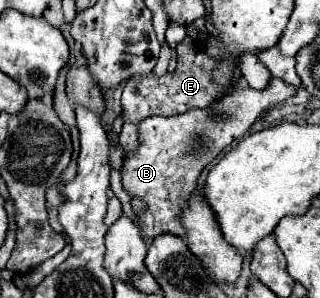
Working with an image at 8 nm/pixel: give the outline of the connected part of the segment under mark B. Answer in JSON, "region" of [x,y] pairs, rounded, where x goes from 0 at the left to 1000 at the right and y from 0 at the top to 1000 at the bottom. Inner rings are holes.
{"region":[[[850,265],[844,285],[819,305],[738,292],[663,366],[594,366],[544,393],[456,393],[456,406],[431,413],[431,493],[413,527],[388,534],[375,581],[388,641],[413,661],[438,661],[456,681],[456,701],[425,715],[425,755],[438,762],[444,795],[456,809],[475,809],[506,782],[569,795],[575,762],[556,748],[556,728],[575,695],[575,668],[606,634],[606,607],[619,601],[631,567],[663,547],[731,466],[756,460],[806,393],[819,393],[838,366],[894,339],[919,312],[919,292],[894,285],[875,265]],[[606,460],[625,460],[638,473],[638,500],[600,534],[600,520],[588,513]]]}

